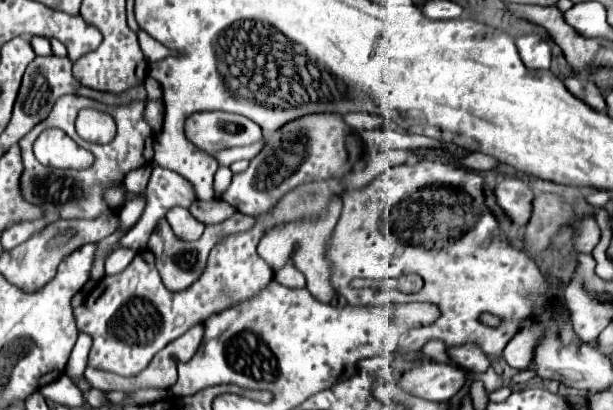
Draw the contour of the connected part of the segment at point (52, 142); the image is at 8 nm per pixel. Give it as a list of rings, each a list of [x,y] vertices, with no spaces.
[[[57,128],[46,129],[34,143],[36,159],[51,168],[88,168],[94,162],[94,156],[88,150],[80,147],[62,130]]]

